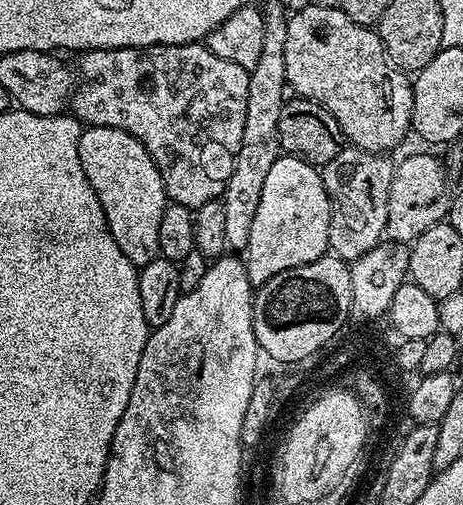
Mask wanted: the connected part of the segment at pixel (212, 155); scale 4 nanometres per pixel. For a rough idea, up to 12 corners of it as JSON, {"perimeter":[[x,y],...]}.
{"perimeter":[[207,44],[79,54],[71,116],[150,151],[169,202],[220,199],[249,70]]}

